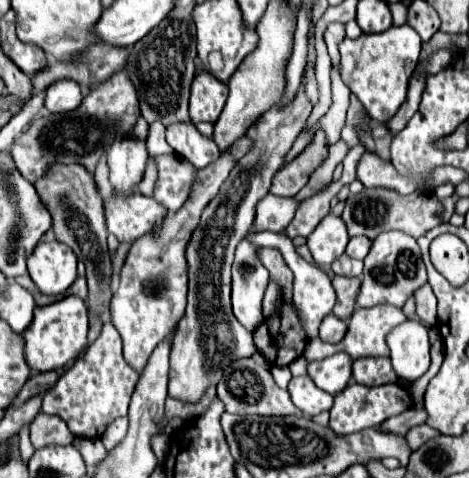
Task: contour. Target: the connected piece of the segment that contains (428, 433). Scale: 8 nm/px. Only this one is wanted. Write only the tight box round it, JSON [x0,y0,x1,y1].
[405,424,439,450]

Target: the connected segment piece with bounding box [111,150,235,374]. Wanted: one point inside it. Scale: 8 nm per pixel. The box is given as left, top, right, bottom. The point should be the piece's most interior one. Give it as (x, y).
(152, 295)

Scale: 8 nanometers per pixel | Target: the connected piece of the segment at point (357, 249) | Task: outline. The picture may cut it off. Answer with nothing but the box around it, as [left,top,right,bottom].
[345,236,371,260]

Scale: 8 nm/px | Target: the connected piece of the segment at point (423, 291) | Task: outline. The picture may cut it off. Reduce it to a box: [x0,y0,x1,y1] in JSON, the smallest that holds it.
[414,284,437,326]

